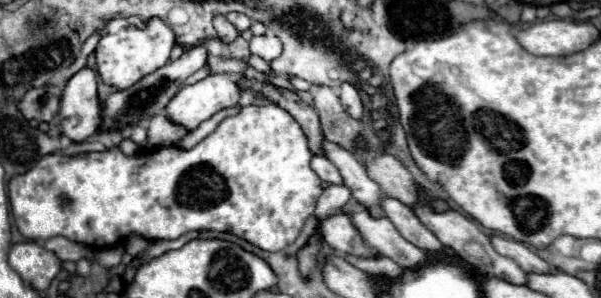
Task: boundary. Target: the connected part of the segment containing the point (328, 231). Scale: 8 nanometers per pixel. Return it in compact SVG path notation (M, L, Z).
M343 212L321 220L321 236L341 256L345 256L345 254L371 256L373 254L373 250L369 246L365 246L359 232L351 224L351 218Z

